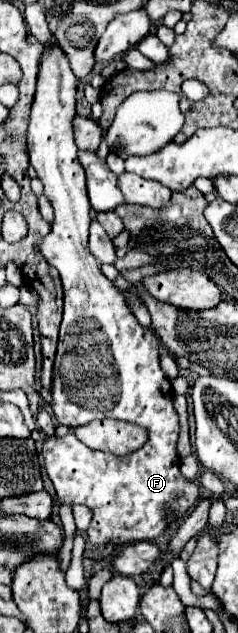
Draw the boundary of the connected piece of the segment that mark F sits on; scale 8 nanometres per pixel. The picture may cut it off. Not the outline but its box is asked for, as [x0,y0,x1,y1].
[27,39,199,545]

